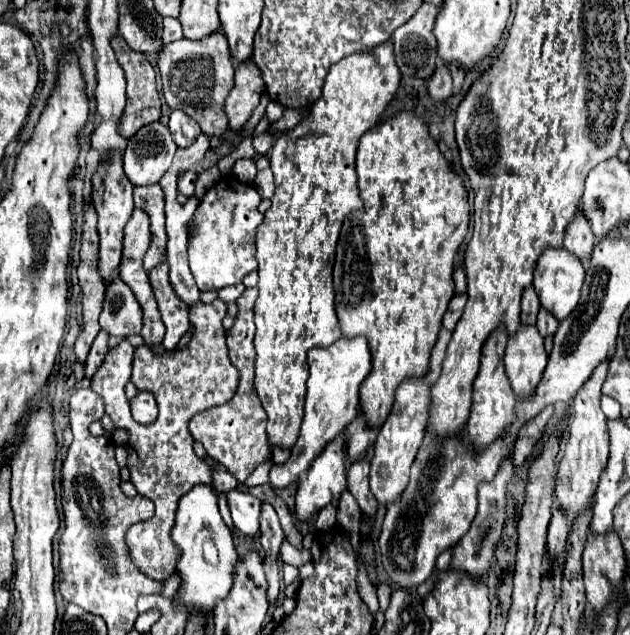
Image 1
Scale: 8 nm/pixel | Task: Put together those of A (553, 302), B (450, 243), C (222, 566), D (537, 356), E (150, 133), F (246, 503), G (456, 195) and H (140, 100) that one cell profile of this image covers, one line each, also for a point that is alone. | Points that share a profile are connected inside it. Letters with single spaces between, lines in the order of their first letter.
A
B G
C
D
E
F
H

